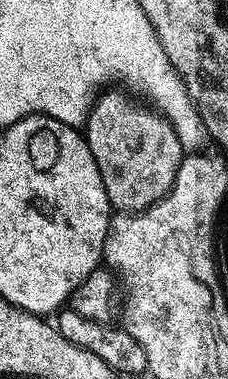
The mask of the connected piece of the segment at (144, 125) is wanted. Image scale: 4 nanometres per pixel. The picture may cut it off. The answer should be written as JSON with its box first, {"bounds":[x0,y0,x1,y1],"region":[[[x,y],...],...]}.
{"bounds":[85,98,185,214],"region":[[[99,98],[87,115],[85,125],[87,145],[97,162],[97,170],[101,170],[101,178],[105,182],[105,190],[112,209],[123,214],[141,212],[162,200],[175,185],[175,175],[185,155],[177,129],[168,120],[163,119],[158,111],[147,108],[138,108],[131,100]]]}

